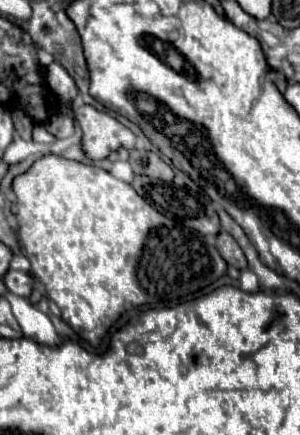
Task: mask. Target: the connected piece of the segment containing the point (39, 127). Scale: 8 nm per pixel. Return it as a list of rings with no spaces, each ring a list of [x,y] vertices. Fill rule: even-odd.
[[[34,124],[32,136],[34,142],[40,142],[40,144],[50,144],[50,142],[54,142],[54,140],[56,140],[52,134],[48,134],[48,132],[46,132],[44,124]]]

